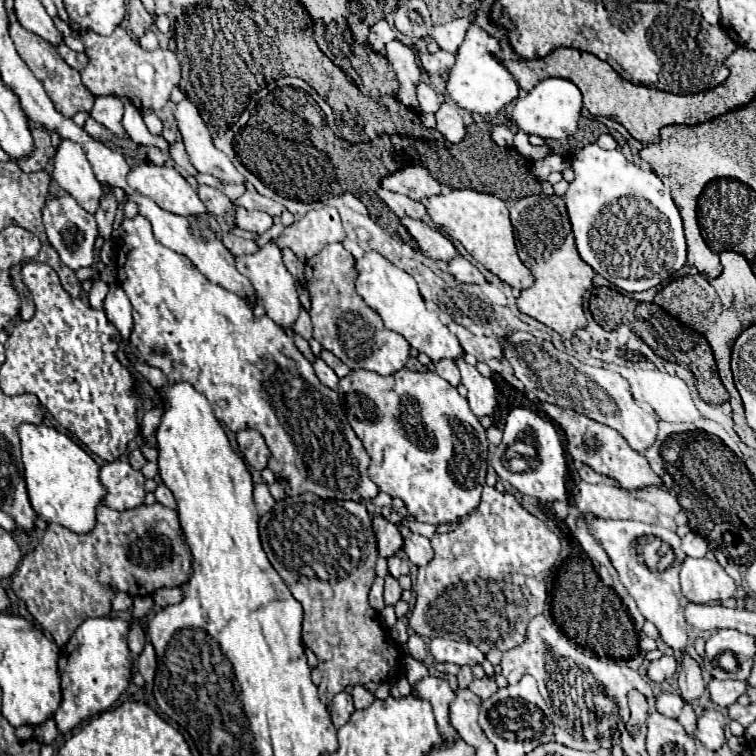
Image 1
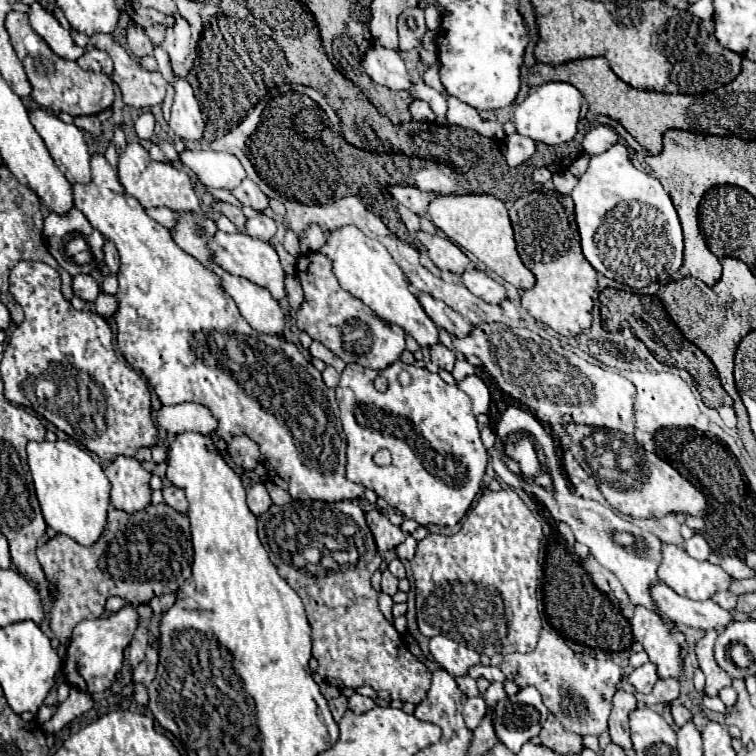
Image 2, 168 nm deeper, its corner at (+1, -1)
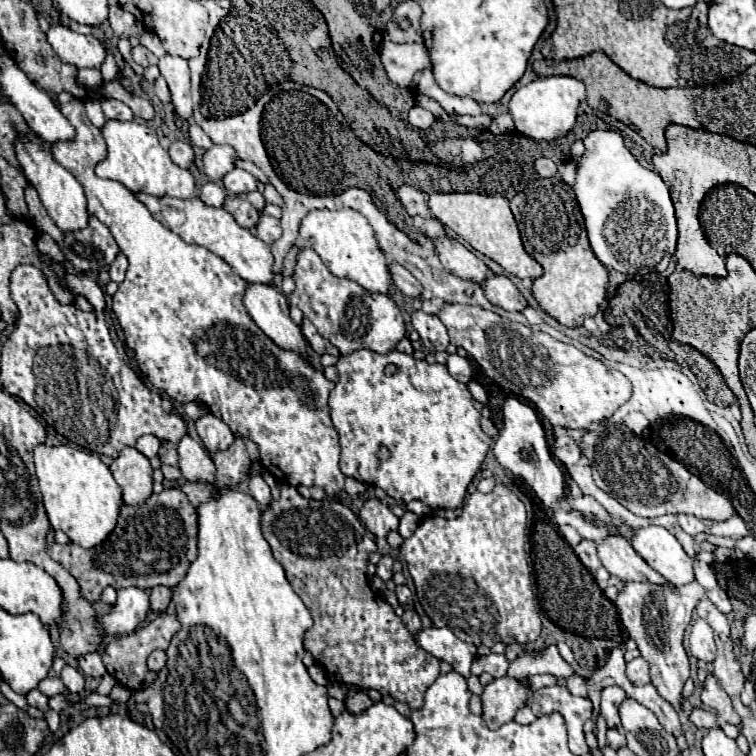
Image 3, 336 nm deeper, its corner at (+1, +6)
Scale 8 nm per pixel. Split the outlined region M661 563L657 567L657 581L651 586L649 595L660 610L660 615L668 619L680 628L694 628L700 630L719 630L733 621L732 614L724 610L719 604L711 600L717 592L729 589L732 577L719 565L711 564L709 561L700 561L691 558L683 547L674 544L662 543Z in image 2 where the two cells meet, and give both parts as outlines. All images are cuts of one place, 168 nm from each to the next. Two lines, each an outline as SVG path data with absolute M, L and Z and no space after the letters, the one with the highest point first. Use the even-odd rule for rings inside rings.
M662 543L660 556L661 563L657 567L658 578L680 596L686 596L692 600L708 600L715 593L728 590L730 587L732 577L721 566L711 564L709 561L702 562L691 558L681 546Z
M662 581L651 586L649 595L660 610L660 615L680 628L719 630L733 621L732 614L713 600L692 600L680 596Z

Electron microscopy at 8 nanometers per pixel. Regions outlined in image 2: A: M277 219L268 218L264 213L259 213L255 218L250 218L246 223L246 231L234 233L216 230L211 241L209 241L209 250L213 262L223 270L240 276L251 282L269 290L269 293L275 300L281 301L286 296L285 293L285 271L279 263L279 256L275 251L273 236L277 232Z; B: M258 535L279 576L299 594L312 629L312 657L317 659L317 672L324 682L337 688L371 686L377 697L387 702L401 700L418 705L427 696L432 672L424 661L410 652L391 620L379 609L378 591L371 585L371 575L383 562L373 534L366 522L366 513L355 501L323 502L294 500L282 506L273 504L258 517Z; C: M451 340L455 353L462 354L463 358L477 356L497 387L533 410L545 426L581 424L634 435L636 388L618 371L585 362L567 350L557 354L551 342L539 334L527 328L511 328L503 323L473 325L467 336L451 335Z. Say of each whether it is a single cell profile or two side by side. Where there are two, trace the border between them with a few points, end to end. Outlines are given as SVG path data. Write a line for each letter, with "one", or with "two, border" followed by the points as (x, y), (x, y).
A: two, border (244, 232), (257, 239), (272, 243)
B: one
C: one

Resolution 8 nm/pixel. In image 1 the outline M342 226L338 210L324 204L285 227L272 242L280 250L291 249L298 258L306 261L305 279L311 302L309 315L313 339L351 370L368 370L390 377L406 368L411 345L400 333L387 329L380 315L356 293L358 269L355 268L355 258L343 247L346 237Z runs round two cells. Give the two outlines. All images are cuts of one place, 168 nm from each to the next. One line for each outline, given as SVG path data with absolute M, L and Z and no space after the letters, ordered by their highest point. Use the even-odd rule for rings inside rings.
M325 205L309 210L299 221L285 227L280 236L272 242L280 250L291 249L301 260L310 260L325 245L343 243L344 229L338 210Z
M343 243L325 245L315 257L305 262L313 339L351 370L368 370L390 377L406 368L411 357L411 345L400 333L387 329L380 315L356 293L357 278L355 258L343 247Z

